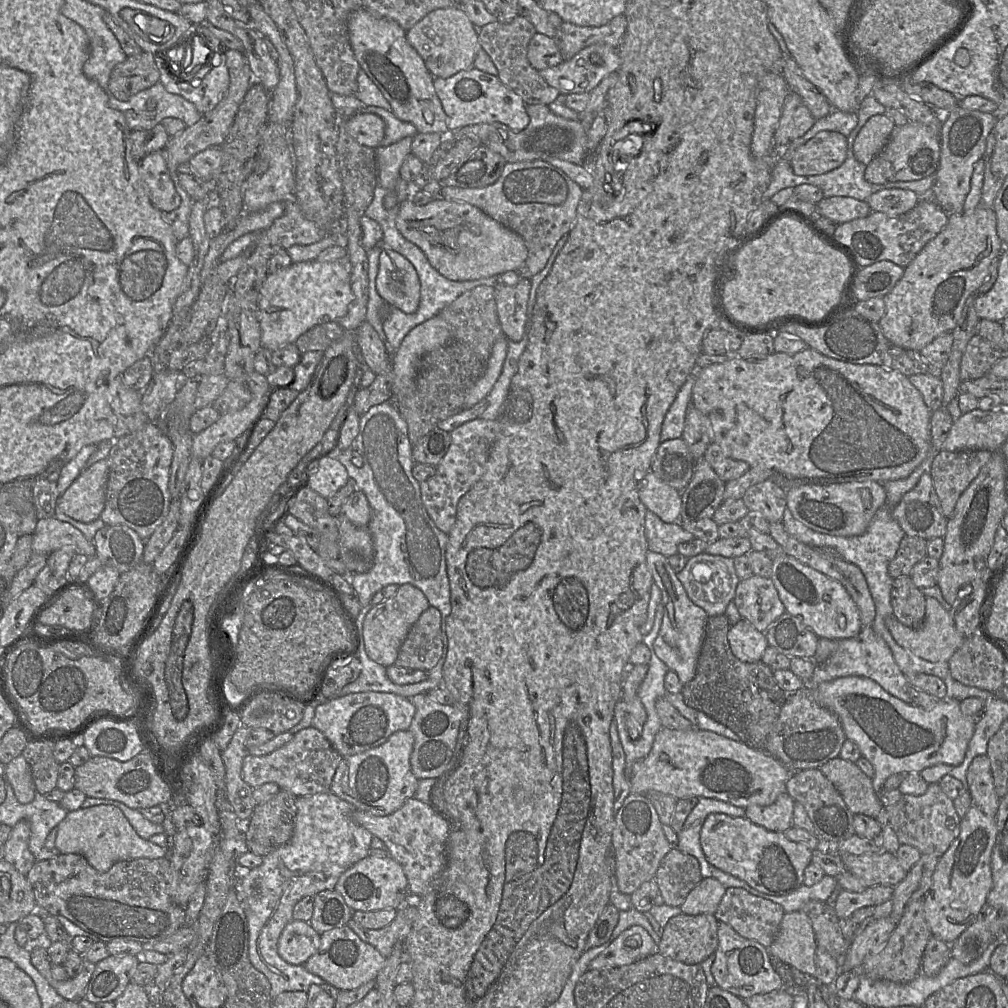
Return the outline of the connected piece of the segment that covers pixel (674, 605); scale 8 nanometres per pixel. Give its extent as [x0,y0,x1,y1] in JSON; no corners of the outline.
[646,550,709,685]

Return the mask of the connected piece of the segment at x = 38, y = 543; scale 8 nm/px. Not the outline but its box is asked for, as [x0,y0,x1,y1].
[32,517,96,557]

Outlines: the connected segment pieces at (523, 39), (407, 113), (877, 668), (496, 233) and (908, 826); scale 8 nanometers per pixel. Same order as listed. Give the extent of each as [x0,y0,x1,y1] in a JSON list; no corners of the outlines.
[[478,15,559,104],[347,8,450,133],[807,625,911,703],[396,198,528,281],[885,783,961,857]]

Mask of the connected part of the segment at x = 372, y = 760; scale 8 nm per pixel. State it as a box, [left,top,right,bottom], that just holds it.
[330,730,419,816]

